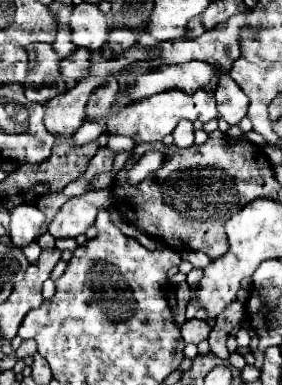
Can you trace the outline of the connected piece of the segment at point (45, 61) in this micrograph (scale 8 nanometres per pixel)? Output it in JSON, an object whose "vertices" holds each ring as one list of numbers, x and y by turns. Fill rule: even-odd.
{"vertices":[[34,43,26,47,28,51,28,77,24,81,24,91,28,101,46,103,66,91,66,83,60,73,60,57,48,43]]}

